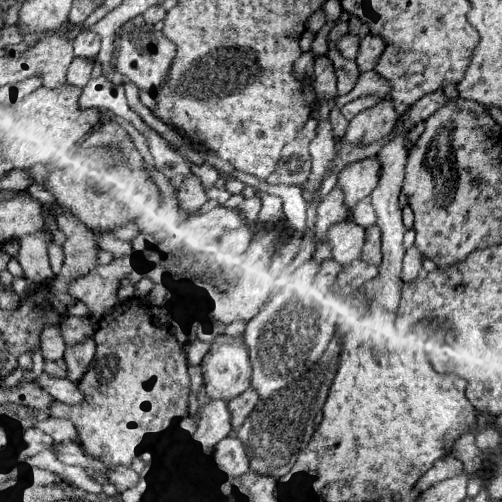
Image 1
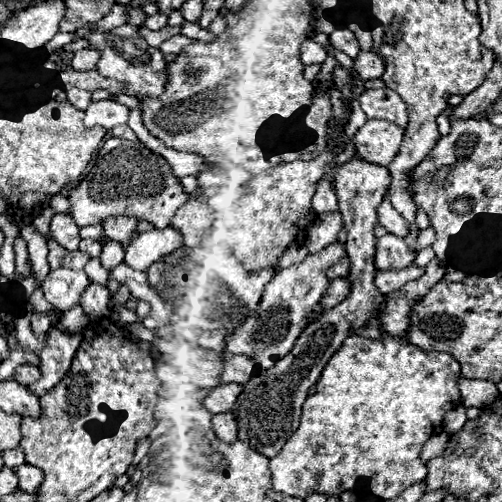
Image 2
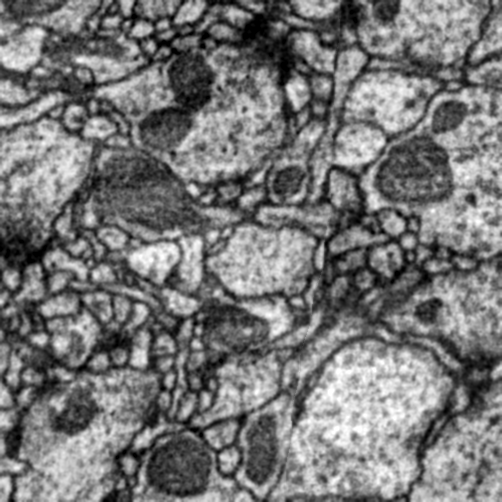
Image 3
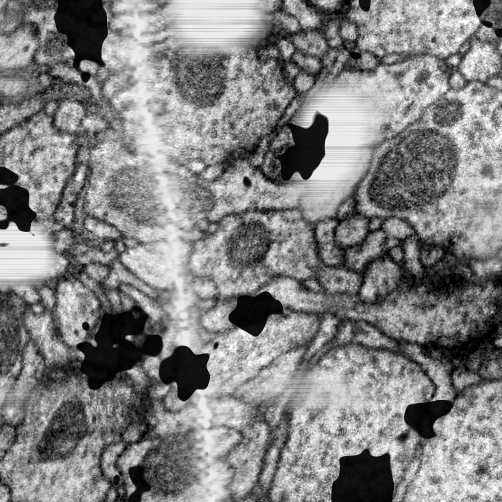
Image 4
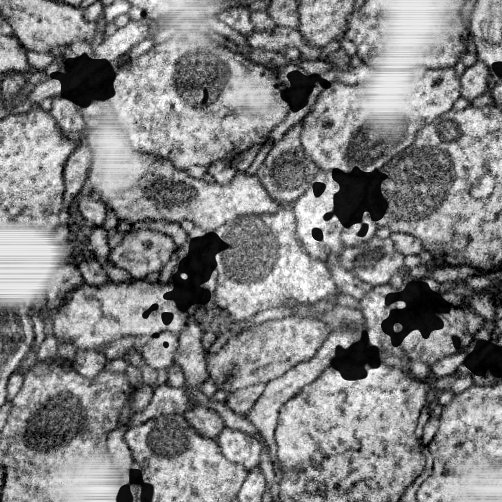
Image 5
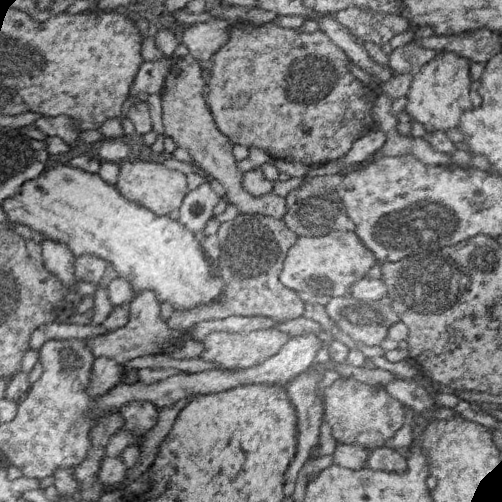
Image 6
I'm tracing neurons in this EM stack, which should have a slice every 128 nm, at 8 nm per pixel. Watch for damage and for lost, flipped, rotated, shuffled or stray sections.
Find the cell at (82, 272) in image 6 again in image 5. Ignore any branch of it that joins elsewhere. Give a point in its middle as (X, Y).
(119, 349)

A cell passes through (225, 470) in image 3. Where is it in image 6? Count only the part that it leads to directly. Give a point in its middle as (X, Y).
(140, 417)

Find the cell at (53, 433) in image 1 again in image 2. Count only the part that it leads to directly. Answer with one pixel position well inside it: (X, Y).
(12, 458)

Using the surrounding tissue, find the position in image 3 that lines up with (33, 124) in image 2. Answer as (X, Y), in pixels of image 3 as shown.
(34, 140)

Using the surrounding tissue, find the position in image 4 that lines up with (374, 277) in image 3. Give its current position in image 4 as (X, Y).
(370, 279)

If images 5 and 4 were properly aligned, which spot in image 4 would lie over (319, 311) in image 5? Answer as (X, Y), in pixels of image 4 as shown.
(317, 297)

